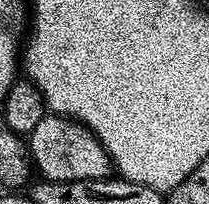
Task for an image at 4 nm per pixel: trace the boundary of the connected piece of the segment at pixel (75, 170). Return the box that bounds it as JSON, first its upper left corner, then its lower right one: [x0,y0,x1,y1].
[26,113,114,182]

